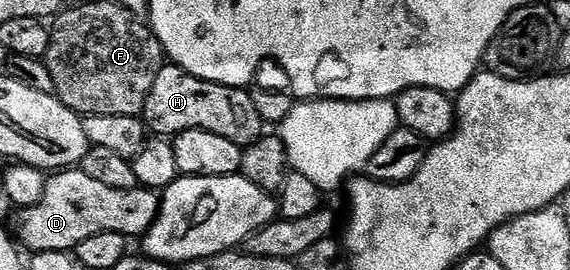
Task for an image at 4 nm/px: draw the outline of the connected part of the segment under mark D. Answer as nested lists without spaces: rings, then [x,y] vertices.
[[[80,167],[63,169],[47,180],[44,199],[40,199],[40,203],[17,210],[16,241],[23,250],[30,249],[31,254],[36,254],[44,251],[70,253],[77,250],[84,239],[104,231],[116,231],[127,239],[138,239],[152,227],[159,200],[159,194],[153,189],[107,187],[105,183],[84,175]]]

